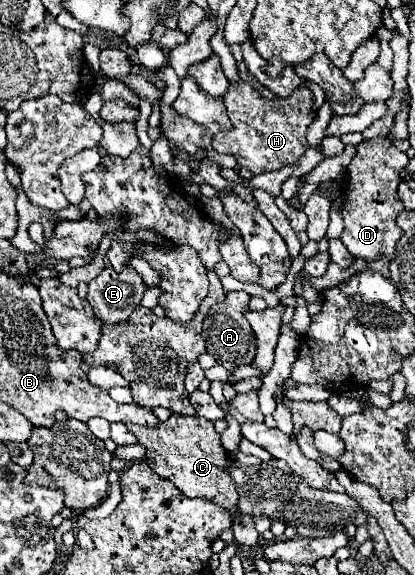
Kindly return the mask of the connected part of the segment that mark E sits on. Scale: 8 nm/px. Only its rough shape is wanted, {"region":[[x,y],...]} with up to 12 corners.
{"region":[[105,267],[87,301],[105,323],[131,317],[145,289],[133,267]]}

